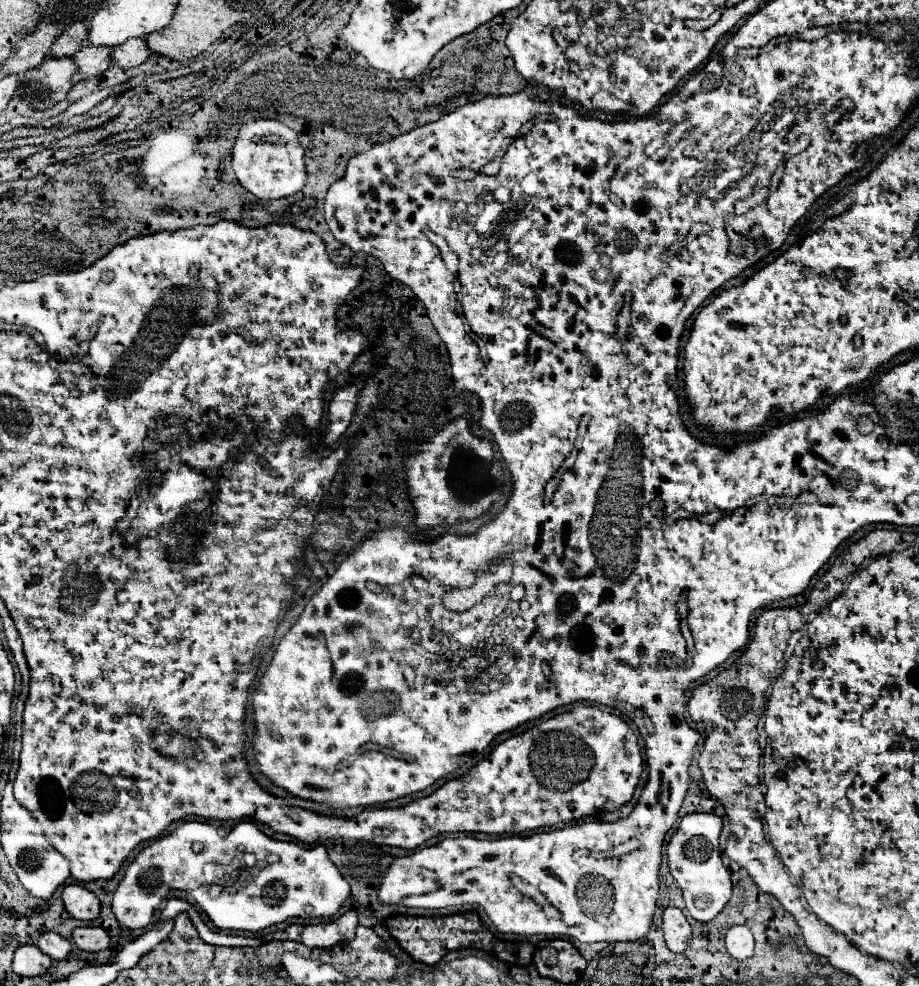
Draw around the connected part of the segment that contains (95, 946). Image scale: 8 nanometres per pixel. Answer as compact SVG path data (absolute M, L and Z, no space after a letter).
M96 926L76 928L72 932L72 940L80 950L86 950L86 952L100 952L110 946L110 936L106 934L106 930Z

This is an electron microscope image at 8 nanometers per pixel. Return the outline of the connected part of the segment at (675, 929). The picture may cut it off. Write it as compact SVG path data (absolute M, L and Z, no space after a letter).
M668 906L662 916L662 930L664 930L666 944L672 952L684 952L688 948L692 940L692 930L682 910Z

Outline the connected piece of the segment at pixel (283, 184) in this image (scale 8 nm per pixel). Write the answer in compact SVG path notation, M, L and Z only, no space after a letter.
M270 120L248 122L240 128L236 144L232 148L232 168L238 182L260 200L292 196L306 184L304 148L298 142L298 134L284 124L272 124L272 128L276 130L270 132Z

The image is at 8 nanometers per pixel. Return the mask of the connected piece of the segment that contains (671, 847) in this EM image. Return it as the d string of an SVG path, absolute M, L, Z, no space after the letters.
M686 814L668 842L666 854L668 854L670 874L674 876L684 894L684 902L690 916L700 922L710 922L712 918L716 918L732 896L730 872L724 868L720 860L720 848L718 848L720 830L722 830L722 818L716 814Z

